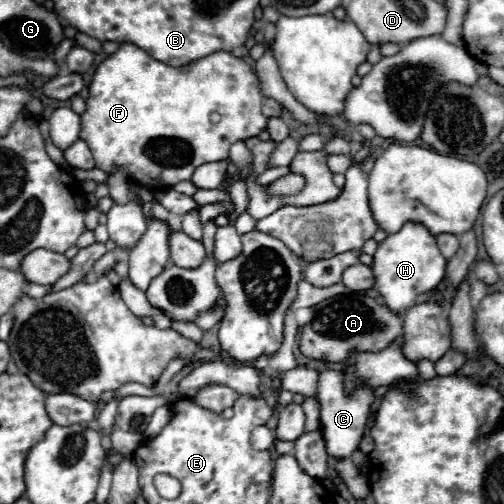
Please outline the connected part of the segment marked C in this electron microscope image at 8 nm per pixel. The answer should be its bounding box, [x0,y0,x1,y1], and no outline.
[314,370,374,458]

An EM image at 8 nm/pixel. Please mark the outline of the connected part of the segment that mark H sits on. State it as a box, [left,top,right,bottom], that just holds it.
[372,222,446,314]

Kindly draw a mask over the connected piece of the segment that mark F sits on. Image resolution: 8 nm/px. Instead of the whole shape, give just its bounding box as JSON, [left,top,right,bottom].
[80,42,268,190]

